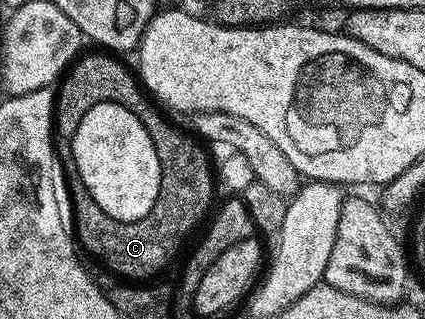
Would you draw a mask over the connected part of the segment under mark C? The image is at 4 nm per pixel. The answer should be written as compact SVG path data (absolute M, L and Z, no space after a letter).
M108 61L108 96L110 102L122 104L130 112L134 112L138 120L142 120L146 132L150 132L154 148L160 154L158 200L145 218L137 222L115 222L108 218L98 205L98 200L90 196L86 184L82 184L82 176L78 176L72 155L72 137L74 132L78 132L78 124L82 124L82 116L90 112L90 102L66 102L64 96L62 102L56 102L54 149L63 177L64 174L68 177L68 194L76 200L76 214L70 222L74 227L75 241L82 247L83 253L106 266L121 279L148 280L151 279L148 278L151 274L158 273L175 256L176 249L183 244L184 237L199 224L200 217L209 213L213 205L214 166L210 158L208 162L207 152L199 146L201 143L191 133L183 134L156 111L157 103L145 93L137 75L133 71L131 74L131 69L126 66L118 68L118 64L110 64Z

